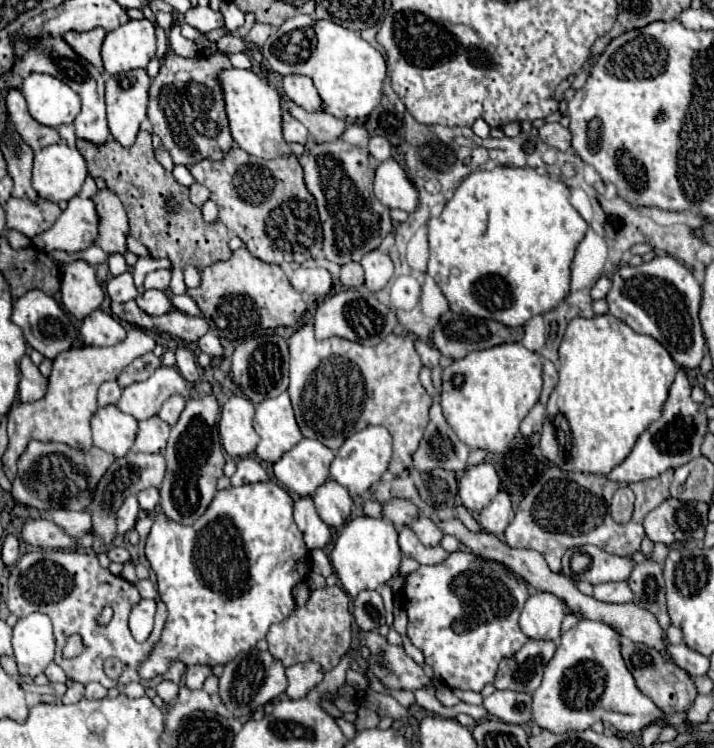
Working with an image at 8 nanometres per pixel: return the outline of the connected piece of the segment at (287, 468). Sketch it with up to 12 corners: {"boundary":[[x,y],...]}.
{"boundary":[[302,439],[274,463],[276,479],[300,497],[328,481],[334,451]]}

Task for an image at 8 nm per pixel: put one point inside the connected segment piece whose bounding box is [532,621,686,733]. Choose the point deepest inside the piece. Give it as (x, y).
(586, 681)

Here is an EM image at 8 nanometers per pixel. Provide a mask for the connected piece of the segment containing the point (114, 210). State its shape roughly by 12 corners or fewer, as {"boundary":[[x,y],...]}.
{"boundary":[[110,189],[92,195],[98,213],[96,245],[124,253],[128,217]]}

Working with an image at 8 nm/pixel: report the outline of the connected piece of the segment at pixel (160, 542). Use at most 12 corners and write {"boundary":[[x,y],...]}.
{"boundary":[[274,481],[158,513],[144,555],[168,619],[142,679],[226,665],[310,573]]}

